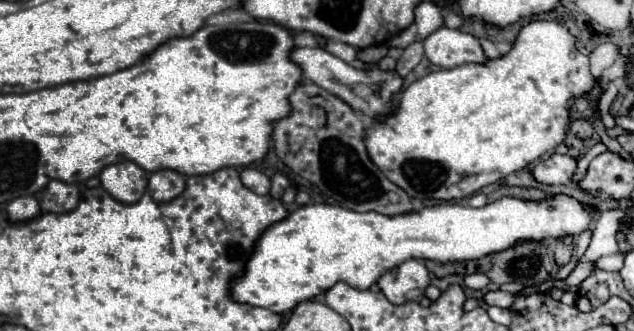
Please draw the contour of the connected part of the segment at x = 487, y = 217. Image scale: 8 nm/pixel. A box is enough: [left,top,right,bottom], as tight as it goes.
[229,194,589,314]

